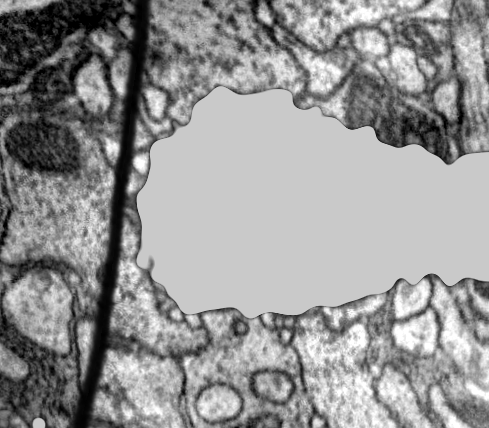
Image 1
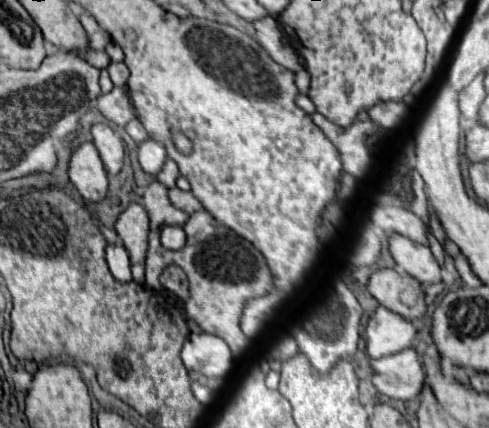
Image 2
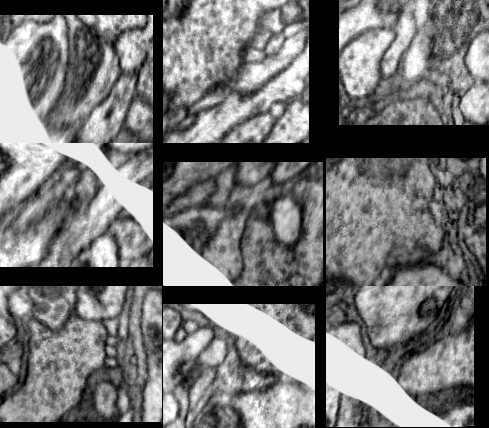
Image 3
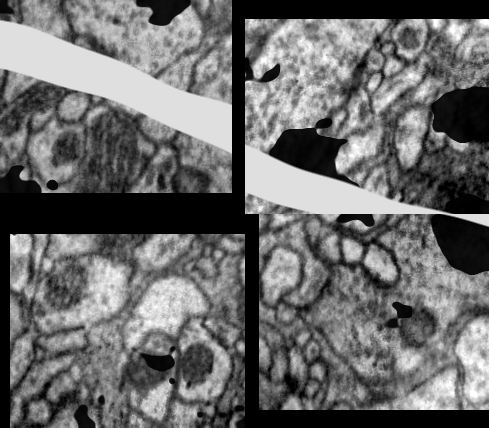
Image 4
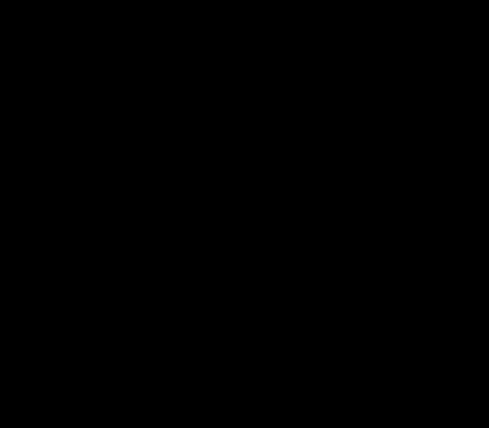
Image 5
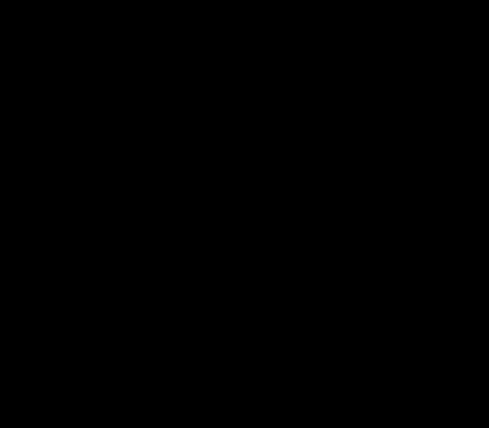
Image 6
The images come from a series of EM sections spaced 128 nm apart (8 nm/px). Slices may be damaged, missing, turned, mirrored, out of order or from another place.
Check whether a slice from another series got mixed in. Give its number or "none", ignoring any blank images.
none

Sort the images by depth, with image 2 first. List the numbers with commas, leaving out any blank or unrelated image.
2, 1, 4, 3

